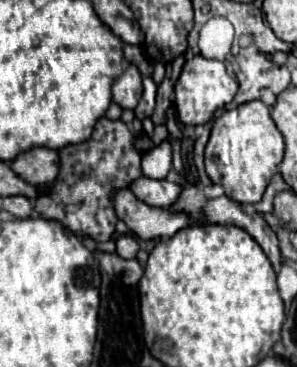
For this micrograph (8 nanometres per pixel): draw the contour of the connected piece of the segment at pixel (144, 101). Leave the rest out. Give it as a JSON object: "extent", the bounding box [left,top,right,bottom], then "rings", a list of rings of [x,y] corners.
{"extent":[134,77,156,121],"rings":[[[144,77],[144,93],[142,93],[140,103],[134,109],[136,119],[144,121],[146,117],[152,115],[152,111],[154,111],[154,99],[156,99],[156,83],[150,77]]]}

